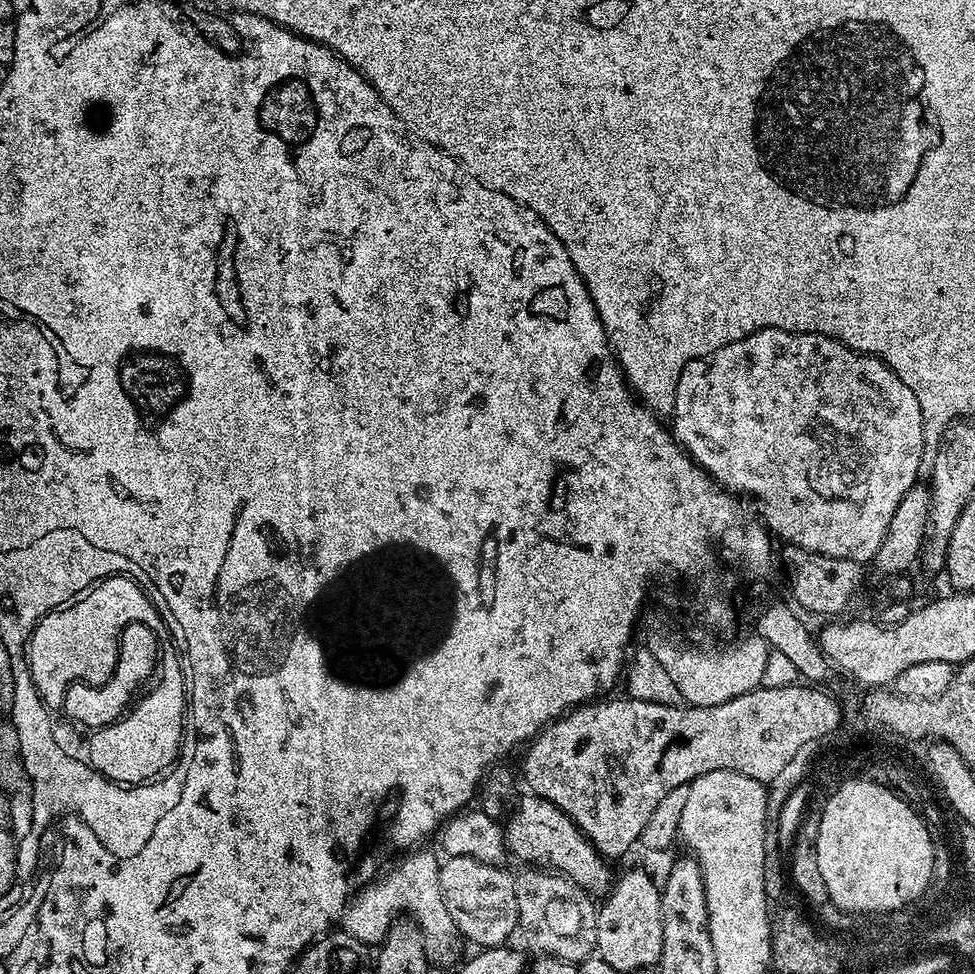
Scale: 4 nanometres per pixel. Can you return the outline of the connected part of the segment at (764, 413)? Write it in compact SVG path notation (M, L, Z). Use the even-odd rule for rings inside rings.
M758 328L741 340L729 340L722 350L713 352L705 360L691 360L678 378L678 390L670 413L670 431L676 443L687 452L689 458L703 472L708 473L723 491L729 494L749 492L760 507L763 527L773 537L781 536L791 547L807 552L821 552L827 556L837 556L847 560L872 562L876 559L878 546L886 538L886 526L902 502L902 494L918 483L918 462L922 462L922 406L914 398L914 390L894 370L890 370L875 356L855 352L840 340L835 340L823 332L787 332L777 328Z

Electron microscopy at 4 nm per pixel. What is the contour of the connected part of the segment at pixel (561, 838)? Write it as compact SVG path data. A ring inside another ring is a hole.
M524 794L519 797L518 803L507 817L506 823L503 825L504 843L507 851L512 852L523 863L528 866L539 866L544 870L559 872L562 876L568 876L578 885L583 892L589 894L604 894L611 889L614 883L614 872L608 869L609 861L601 856L594 845L582 834L582 830L574 823L571 818L562 810L558 810L558 806L554 806L554 802L543 800L540 796Z

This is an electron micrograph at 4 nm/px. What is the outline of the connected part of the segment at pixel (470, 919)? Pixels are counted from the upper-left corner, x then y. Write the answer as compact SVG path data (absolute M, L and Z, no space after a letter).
M450 856L440 865L440 885L442 899L446 901L446 911L454 918L454 926L466 938L477 953L497 952L514 948L525 943L523 932L517 930L518 898L516 897L516 876L507 872L507 867L498 864L478 862L469 856Z

